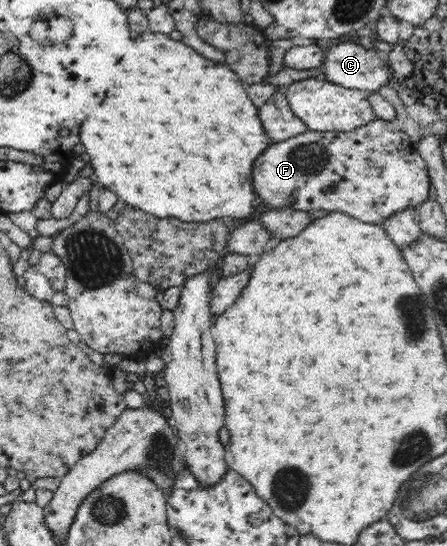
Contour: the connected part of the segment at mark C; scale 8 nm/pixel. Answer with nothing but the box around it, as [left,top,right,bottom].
[319,39,391,93]

